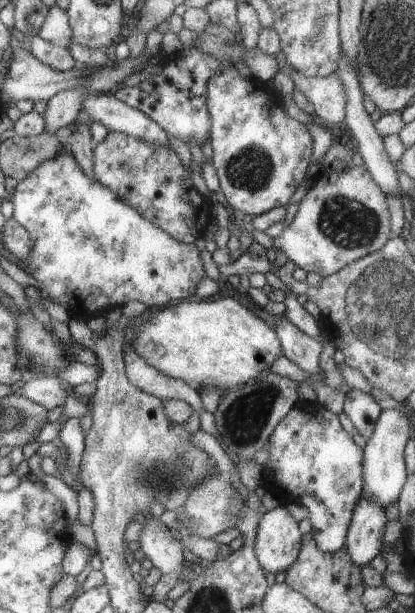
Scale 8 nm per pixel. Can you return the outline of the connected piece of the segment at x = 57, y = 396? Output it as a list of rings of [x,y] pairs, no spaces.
[[[39,377],[39,379],[31,379],[31,381],[23,383],[18,394],[29,399],[32,403],[52,410],[57,405],[64,405],[64,400],[70,391],[55,377]]]

